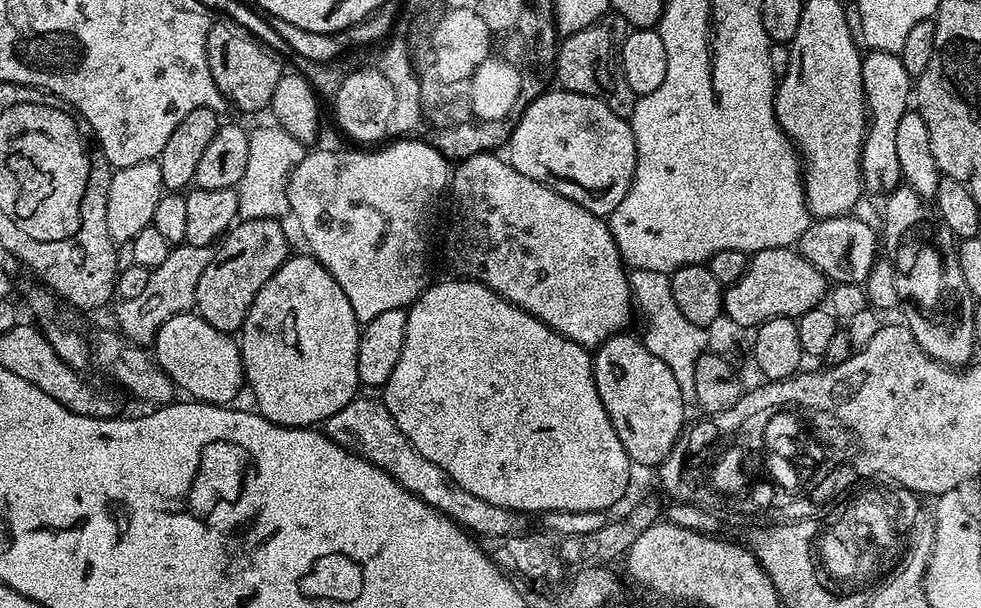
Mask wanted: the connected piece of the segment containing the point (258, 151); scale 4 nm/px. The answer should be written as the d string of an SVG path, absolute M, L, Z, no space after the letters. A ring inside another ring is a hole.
M260 126L248 134L247 166L238 185L237 215L243 220L279 219L289 213L288 176L308 153L300 140L286 134L279 126L270 126Z

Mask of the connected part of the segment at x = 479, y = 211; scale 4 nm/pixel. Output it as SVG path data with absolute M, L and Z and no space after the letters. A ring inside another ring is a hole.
M479 152L477 156L459 161L451 173L450 196L452 192L452 212L456 217L453 218L452 225L448 228L448 241L444 244L444 252L448 255L453 270L456 271L453 273L457 277L485 284L491 292L498 293L503 300L515 304L523 312L528 312L534 318L538 318L546 327L554 329L558 335L564 336L567 340L573 340L575 344L580 344L589 350L599 348L604 341L623 333L627 329L624 327L627 326L628 319L632 314L634 315L634 301L629 288L629 273L626 271L626 265L620 256L618 246L614 242L607 219L597 216L583 204L564 196L561 192L556 192L548 185L538 182L534 178L526 178L526 174L518 174L518 170L514 170L511 164L505 162L501 157L500 161L498 157L499 155L491 152Z

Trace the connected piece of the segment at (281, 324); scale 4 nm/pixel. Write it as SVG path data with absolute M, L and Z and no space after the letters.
M293 255L285 260L284 265L261 286L258 294L249 304L248 314L238 332L240 363L244 365L244 379L247 387L252 387L252 396L256 399L255 411L259 412L264 419L272 424L279 424L282 428L307 428L329 420L331 416L338 414L338 410L342 410L350 401L357 399L356 388L361 387L358 374L358 342L362 331L361 321L356 319L354 310L350 306L350 298L346 298L346 294L342 294L342 286L338 286L336 279L317 260L312 259L311 255L303 255Z

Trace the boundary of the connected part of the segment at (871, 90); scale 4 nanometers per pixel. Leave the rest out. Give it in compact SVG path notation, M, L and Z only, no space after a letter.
M870 50L861 59L863 74L863 88L866 108L868 111L868 125L865 133L864 145L861 148L861 171L865 181L878 182L886 191L891 192L901 185L901 162L898 160L898 146L895 139L898 136L898 124L909 111L912 98L912 77L909 75L903 62L903 57L895 52Z

